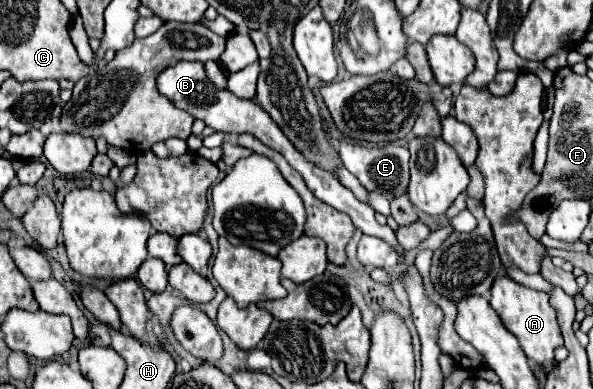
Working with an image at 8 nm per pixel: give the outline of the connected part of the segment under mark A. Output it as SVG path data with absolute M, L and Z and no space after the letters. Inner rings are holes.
M505 275L505 277L499 277L493 281L489 303L501 317L503 325L519 339L521 349L525 351L525 355L529 359L533 359L539 365L543 365L545 361L553 361L553 351L555 351L555 347L563 345L563 337L561 337L561 331L557 325L555 311L549 305L547 293L535 291L529 287L521 287L519 283L515 283L513 279L509 279Z

